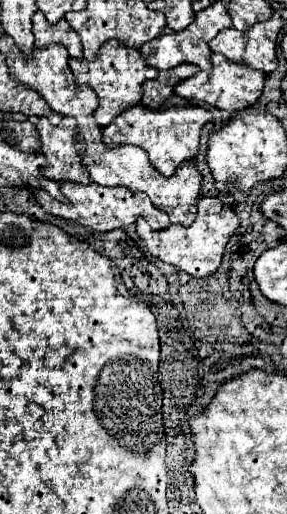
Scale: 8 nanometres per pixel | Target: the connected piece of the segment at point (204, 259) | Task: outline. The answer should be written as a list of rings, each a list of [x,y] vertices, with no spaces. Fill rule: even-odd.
[[[200,197],[196,207],[198,207],[198,213],[190,227],[170,225],[162,231],[152,231],[150,225],[146,223],[146,219],[138,219],[136,231],[138,231],[140,239],[146,243],[148,251],[156,259],[170,263],[170,265],[178,267],[180,271],[186,271],[192,277],[208,277],[218,269],[218,265],[222,261],[224,247],[226,247],[230,235],[236,233],[240,221],[238,221],[236,213],[216,197]]]

